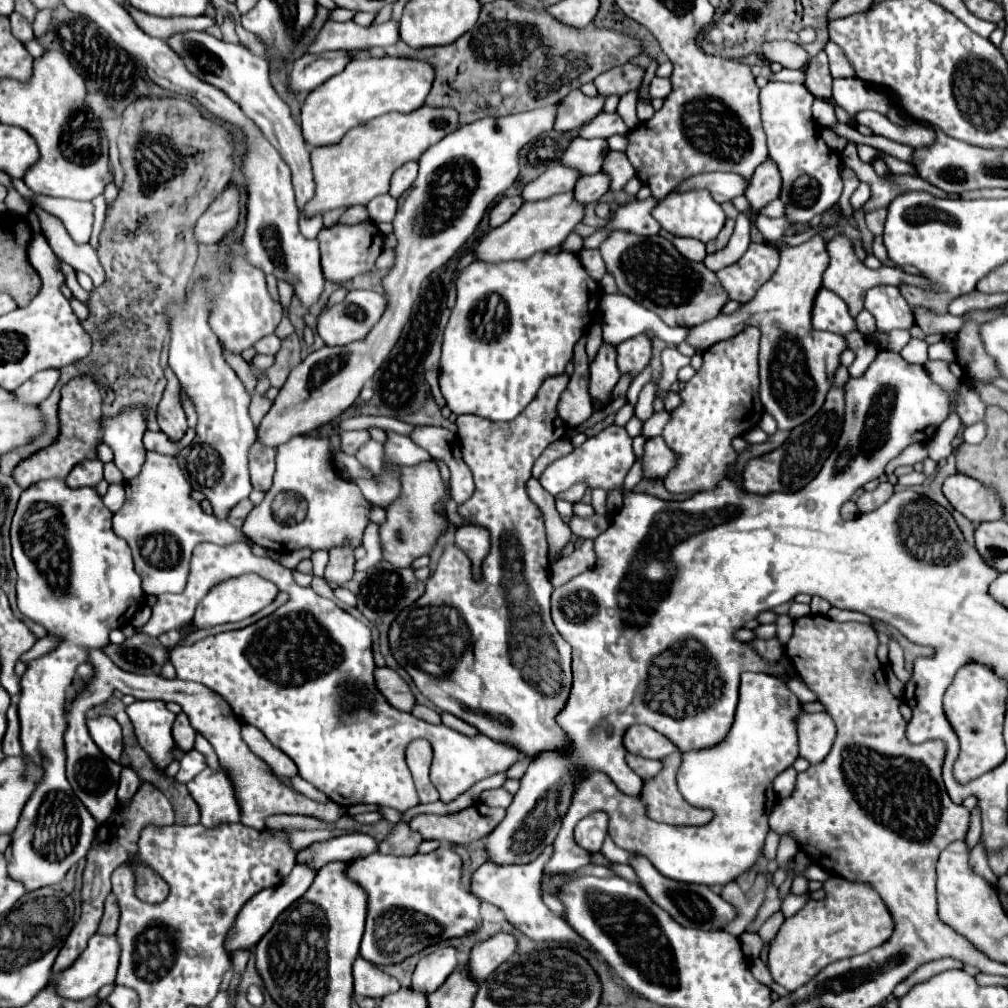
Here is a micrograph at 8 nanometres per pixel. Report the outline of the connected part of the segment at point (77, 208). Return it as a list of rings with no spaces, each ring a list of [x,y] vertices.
[[[13,180],[13,186],[21,196],[33,196],[39,206],[49,210],[51,214],[59,216],[69,230],[71,238],[77,244],[89,242],[91,228],[93,228],[93,204],[91,202],[79,202],[79,200],[63,200],[63,198],[51,198],[51,196],[39,196],[33,194],[23,180]]]

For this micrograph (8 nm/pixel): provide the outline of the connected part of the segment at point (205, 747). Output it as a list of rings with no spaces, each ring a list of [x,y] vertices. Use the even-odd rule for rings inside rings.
[[[197,734],[195,738],[195,748],[201,752],[201,754],[205,754],[205,756],[209,756],[209,760],[211,760],[211,768],[213,770],[217,770],[219,768],[219,760],[217,760],[217,754],[213,752],[213,748],[211,748],[211,744],[207,742],[207,738],[203,736],[203,734]]]

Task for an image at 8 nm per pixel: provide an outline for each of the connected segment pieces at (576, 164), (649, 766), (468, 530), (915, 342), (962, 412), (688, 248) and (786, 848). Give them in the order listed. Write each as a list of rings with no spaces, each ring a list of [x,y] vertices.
[[[575,138],[565,150],[561,164],[577,170],[581,176],[597,174],[601,170],[605,152],[607,152],[607,142],[601,138],[595,138],[595,140]]]
[[[626,754],[625,756],[629,768],[641,778],[651,778],[661,770],[661,762],[659,760],[647,760],[635,754]]]
[[[461,526],[455,534],[455,544],[469,556],[473,566],[481,566],[489,552],[489,530],[481,526]]]
[[[911,338],[900,355],[911,364],[924,365],[928,360],[928,346],[925,340]]]
[[[963,384],[959,386],[959,402],[957,402],[957,412],[963,420],[965,426],[981,422],[985,414],[985,404],[979,400],[979,396],[973,390],[967,390]]]
[[[673,238],[673,244],[675,248],[689,260],[703,260],[705,258],[705,244],[697,242],[695,238]]]
[[[783,834],[781,840],[779,840],[779,848],[777,848],[777,862],[779,866],[783,866],[789,858],[793,858],[797,854],[797,840],[791,836],[791,834]]]

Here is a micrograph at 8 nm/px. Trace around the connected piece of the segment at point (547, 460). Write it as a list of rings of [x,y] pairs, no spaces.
[[[561,438],[561,440],[549,444],[549,446],[543,450],[543,454],[537,458],[535,466],[533,466],[533,478],[539,478],[541,472],[543,472],[553,460],[557,460],[557,458],[569,454],[571,450],[573,450],[573,446],[571,446],[571,442],[569,442],[567,438]]]

